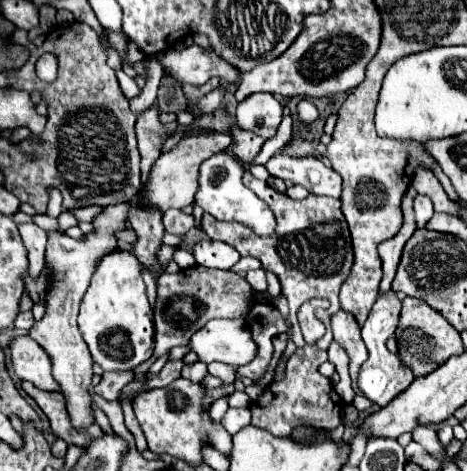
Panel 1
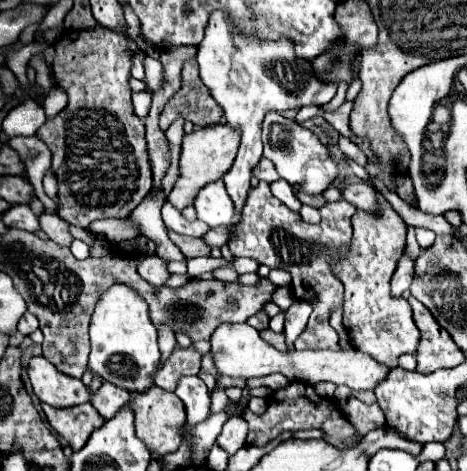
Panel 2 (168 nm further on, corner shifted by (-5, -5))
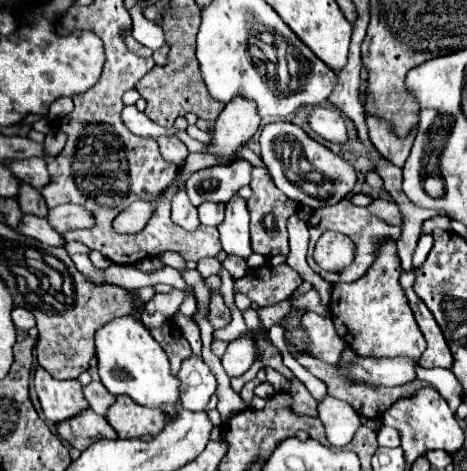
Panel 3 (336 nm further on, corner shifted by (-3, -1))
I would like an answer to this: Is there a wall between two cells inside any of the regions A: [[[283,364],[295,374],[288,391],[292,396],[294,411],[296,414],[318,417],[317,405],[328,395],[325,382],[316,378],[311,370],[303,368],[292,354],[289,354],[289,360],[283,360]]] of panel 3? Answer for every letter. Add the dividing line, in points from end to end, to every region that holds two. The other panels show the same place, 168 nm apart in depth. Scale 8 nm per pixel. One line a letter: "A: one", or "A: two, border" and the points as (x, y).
A: two, border (295, 377), (306, 389), (318, 402)

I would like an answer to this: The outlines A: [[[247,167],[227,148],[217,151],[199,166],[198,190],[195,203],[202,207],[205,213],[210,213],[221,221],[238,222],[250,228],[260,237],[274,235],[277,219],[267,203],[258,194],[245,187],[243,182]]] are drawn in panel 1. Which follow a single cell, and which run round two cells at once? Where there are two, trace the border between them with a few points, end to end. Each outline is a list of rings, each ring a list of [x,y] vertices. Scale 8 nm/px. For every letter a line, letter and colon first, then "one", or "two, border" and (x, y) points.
A: one

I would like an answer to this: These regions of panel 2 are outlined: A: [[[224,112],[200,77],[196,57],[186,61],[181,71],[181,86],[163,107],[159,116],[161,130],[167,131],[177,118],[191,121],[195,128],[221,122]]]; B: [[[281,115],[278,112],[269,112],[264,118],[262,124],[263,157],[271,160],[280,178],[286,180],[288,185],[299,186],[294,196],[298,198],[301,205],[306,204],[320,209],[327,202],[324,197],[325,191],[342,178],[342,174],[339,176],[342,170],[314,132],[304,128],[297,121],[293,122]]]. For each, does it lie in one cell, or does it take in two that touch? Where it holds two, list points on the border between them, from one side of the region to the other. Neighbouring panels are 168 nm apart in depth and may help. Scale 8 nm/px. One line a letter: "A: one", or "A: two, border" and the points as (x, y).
A: one
B: one

